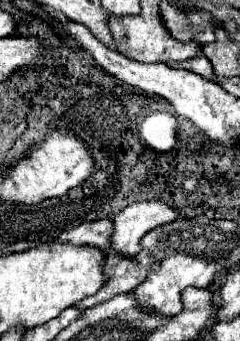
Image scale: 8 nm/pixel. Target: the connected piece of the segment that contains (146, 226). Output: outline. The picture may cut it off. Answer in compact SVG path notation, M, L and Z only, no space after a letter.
M151 199L133 203L113 217L115 233L109 251L117 251L121 255L137 255L141 251L141 239L149 231L165 223L173 223L179 217L183 215L165 201Z

